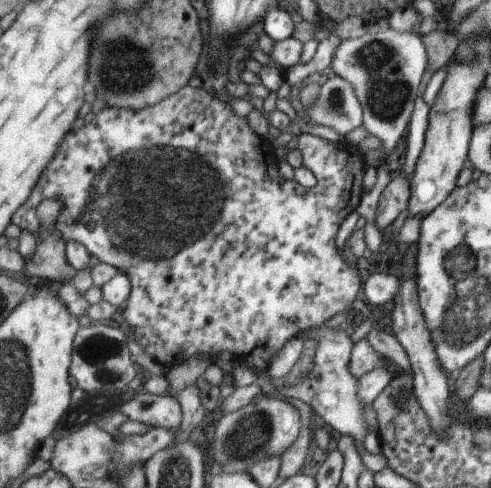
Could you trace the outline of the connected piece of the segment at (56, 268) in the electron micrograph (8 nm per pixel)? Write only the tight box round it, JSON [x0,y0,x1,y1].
[26,200,78,285]

